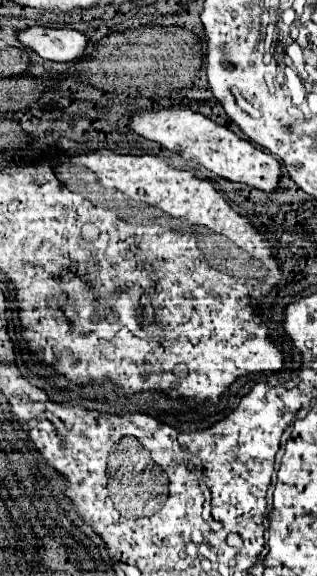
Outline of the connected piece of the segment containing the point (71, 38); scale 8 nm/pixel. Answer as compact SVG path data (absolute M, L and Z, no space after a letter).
M32 26L16 32L16 38L24 48L36 52L44 60L54 60L54 62L78 60L88 44L84 34L70 28Z

